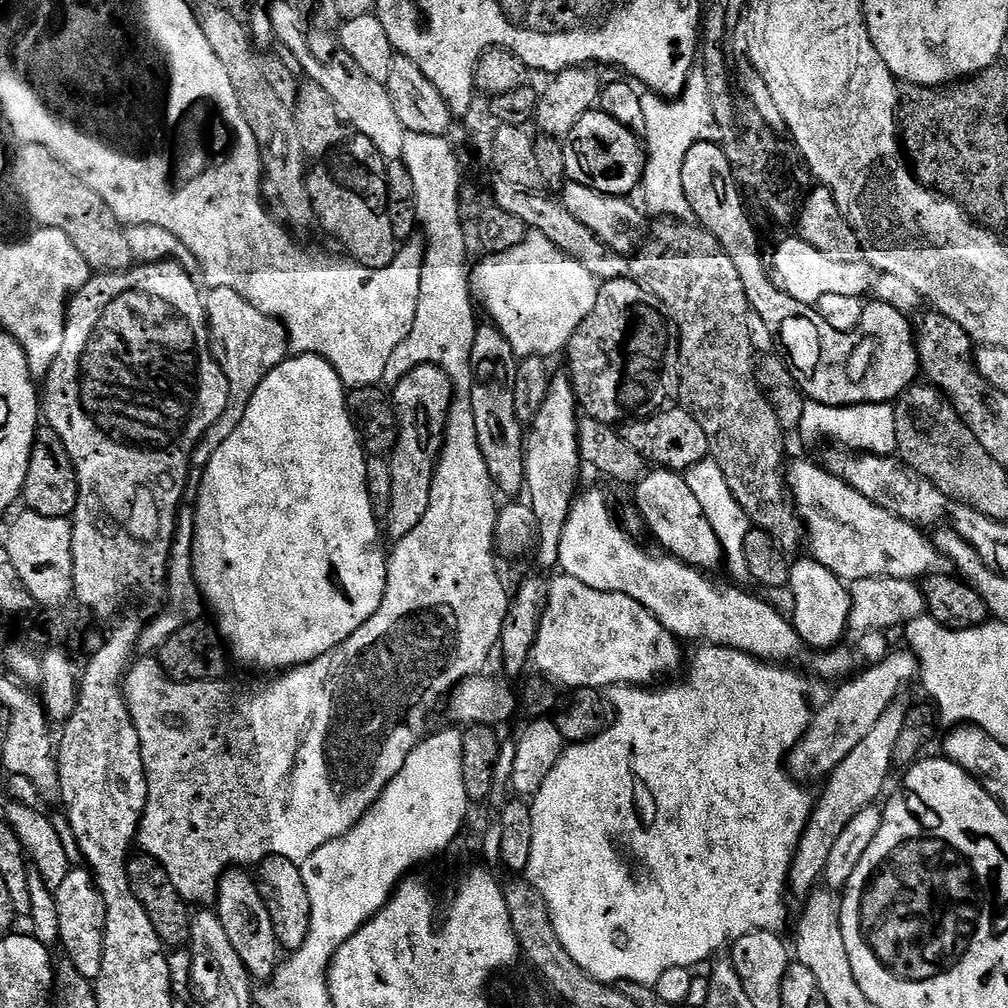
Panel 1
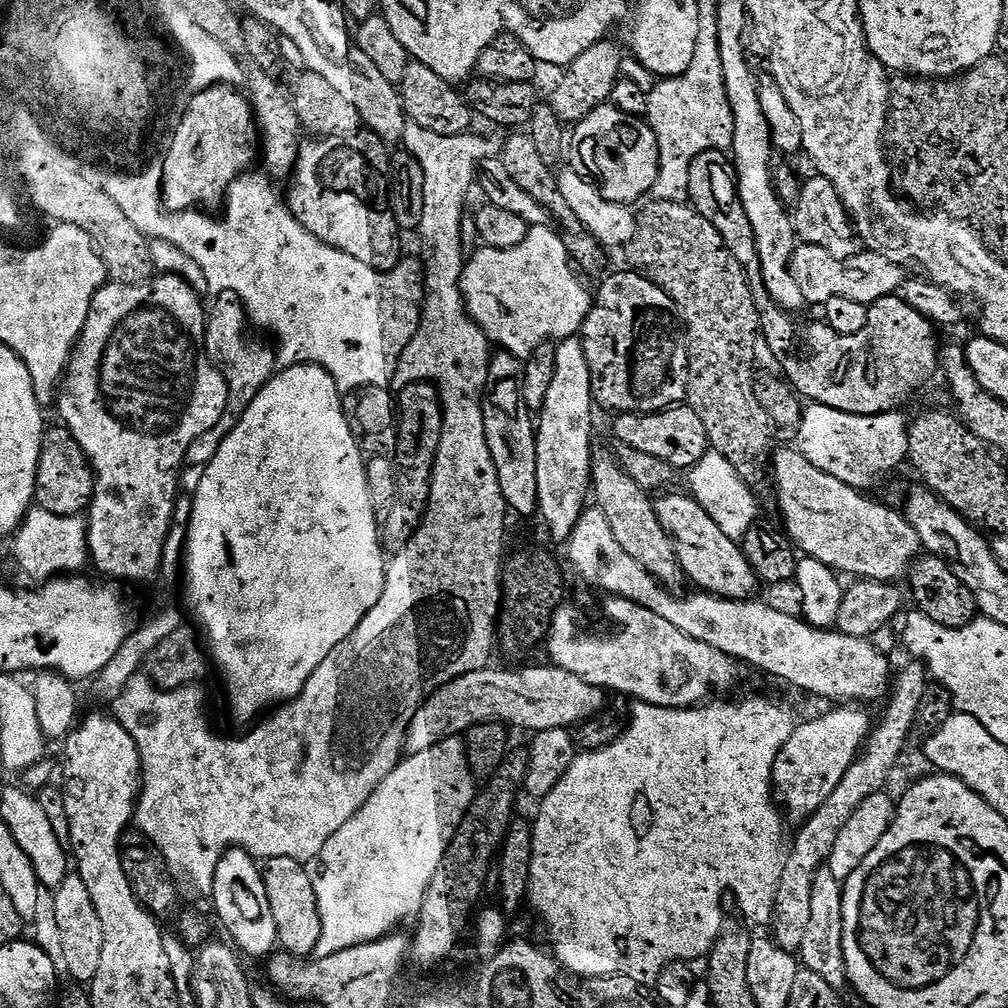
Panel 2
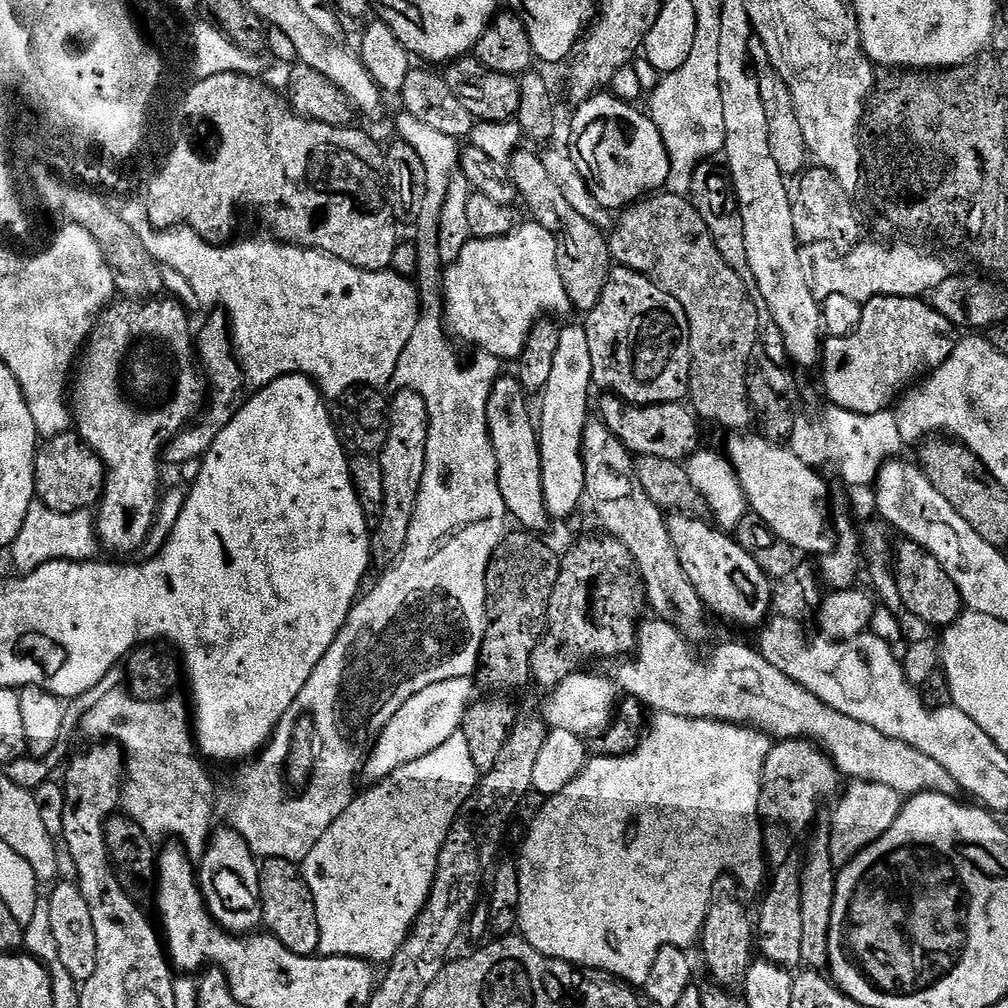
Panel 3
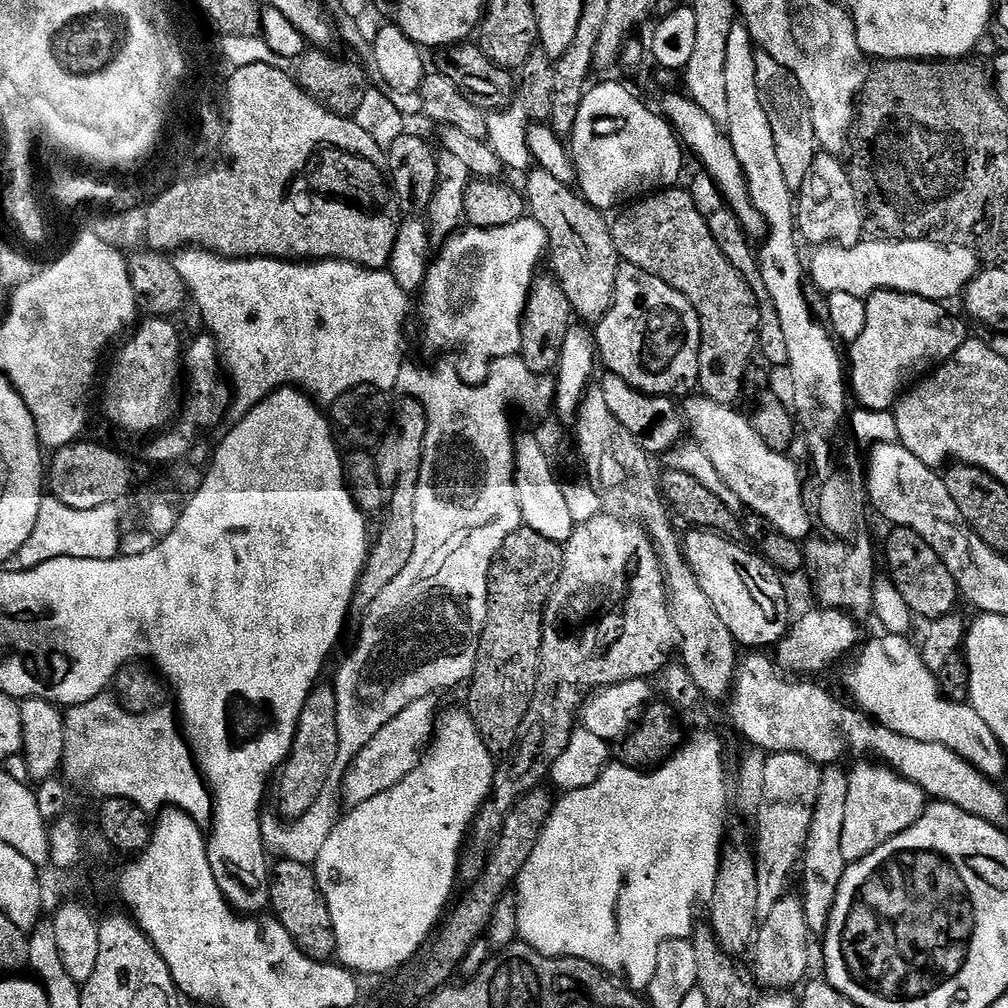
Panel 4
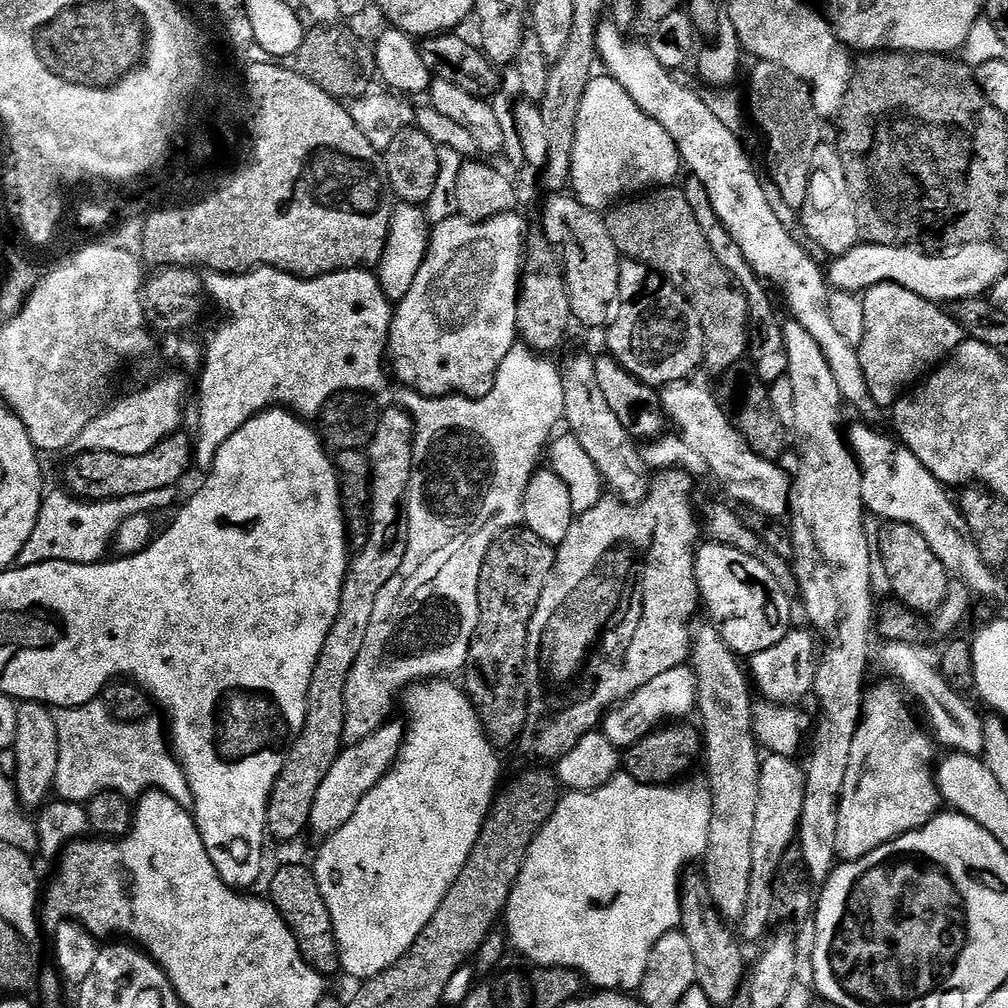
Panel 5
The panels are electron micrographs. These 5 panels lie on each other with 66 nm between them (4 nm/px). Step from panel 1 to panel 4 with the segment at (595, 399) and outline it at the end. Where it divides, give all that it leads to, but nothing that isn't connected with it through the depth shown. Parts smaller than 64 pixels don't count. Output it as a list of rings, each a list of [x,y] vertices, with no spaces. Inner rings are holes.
[[[621,263],[620,273],[616,279],[616,289],[614,290],[612,305],[608,313],[595,325],[594,333],[599,363],[601,365],[605,364],[605,366],[608,367],[607,371],[611,373],[611,375],[622,378],[626,382],[630,382],[630,386],[634,386],[634,390],[645,392],[648,396],[684,398],[697,387],[700,379],[700,319],[696,313],[695,306],[692,305],[685,296],[678,294],[678,290],[674,290],[674,286],[662,282],[662,278],[658,278],[654,274],[650,274],[646,270],[642,270],[633,264]]]

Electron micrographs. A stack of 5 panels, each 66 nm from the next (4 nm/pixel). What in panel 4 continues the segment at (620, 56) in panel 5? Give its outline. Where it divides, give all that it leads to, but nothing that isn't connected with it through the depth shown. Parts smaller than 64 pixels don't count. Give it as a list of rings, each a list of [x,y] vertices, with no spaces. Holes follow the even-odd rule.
[[[676,94],[665,95],[668,97],[664,100],[663,117],[675,129],[675,133],[683,147],[689,153],[692,151],[700,159],[700,168],[720,188],[725,202],[728,203],[734,214],[740,219],[741,225],[748,236],[756,238],[756,236],[761,235],[760,237],[763,237],[766,232],[766,225],[762,214],[758,214],[758,210],[750,198],[748,183],[744,177],[742,166],[738,162],[738,154],[734,152],[731,140],[722,131],[721,125],[716,124],[714,118],[706,113],[705,110],[702,110],[702,107],[698,106],[695,101],[684,94],[681,94],[681,96],[672,95]]]

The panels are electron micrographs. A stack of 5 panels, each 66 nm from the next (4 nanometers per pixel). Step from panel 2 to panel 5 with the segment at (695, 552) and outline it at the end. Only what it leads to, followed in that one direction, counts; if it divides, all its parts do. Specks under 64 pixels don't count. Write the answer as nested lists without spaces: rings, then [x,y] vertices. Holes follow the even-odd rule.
[[[704,542],[696,549],[696,585],[700,588],[703,607],[708,607],[707,619],[722,634],[727,644],[740,644],[744,658],[764,650],[764,644],[774,646],[776,636],[786,635],[793,627],[791,612],[794,604],[789,593],[774,582],[774,574],[766,570],[761,560],[725,544]]]

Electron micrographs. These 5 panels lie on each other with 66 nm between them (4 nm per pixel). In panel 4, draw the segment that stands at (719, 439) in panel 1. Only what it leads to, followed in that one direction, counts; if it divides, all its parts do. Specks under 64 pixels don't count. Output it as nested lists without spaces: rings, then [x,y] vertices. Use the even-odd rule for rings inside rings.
[[[675,186],[654,191],[629,203],[620,213],[625,212],[617,220],[611,221],[614,246],[623,263],[633,264],[662,278],[662,282],[674,286],[678,294],[685,296],[695,306],[700,319],[699,391],[714,402],[732,406],[737,403],[735,400],[744,388],[744,371],[747,370],[752,355],[755,357],[758,352],[760,304],[756,301],[754,290],[750,290],[746,278],[726,260],[726,255],[722,254],[690,192],[681,188]]]

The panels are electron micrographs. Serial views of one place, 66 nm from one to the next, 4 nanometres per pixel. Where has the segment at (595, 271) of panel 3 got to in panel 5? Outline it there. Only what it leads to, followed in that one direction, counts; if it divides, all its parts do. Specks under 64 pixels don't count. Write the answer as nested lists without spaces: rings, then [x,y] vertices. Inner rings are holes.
[[[567,191],[547,197],[544,204],[543,239],[556,249],[569,288],[572,320],[588,328],[607,330],[618,318],[620,309],[620,261],[614,238],[610,238],[608,221],[599,211],[588,209]]]

